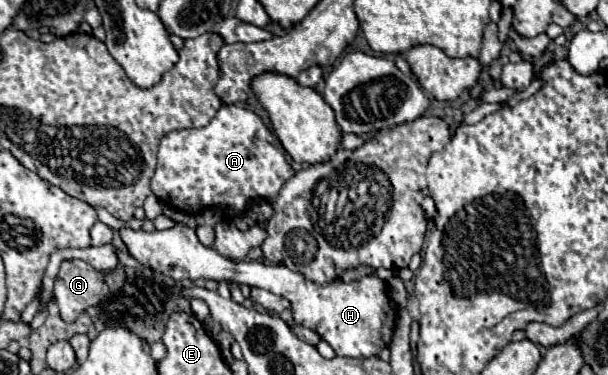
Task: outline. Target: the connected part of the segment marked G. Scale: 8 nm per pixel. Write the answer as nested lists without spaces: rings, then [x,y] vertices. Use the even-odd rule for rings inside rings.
[[[70,259],[60,265],[60,273],[54,283],[54,297],[64,321],[72,323],[78,315],[100,301],[104,287],[104,275],[82,259]]]

